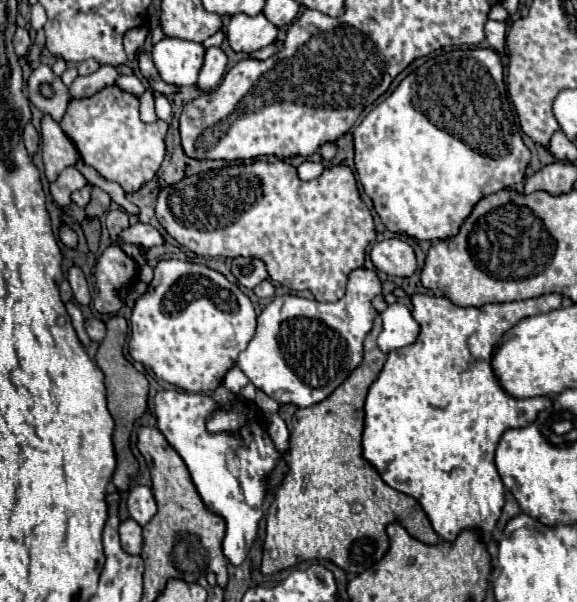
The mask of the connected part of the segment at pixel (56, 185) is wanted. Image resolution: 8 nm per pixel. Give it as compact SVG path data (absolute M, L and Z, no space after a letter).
M66 167L54 183L50 183L50 193L58 205L68 205L70 195L82 187L88 185L88 179L76 169L76 167Z

